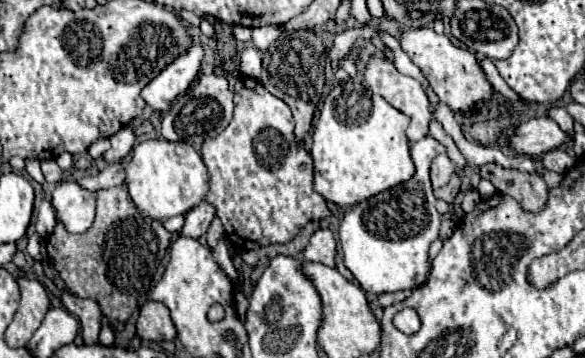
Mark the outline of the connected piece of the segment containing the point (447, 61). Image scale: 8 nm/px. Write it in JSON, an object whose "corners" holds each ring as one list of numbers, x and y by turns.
{"corners":[[432,28,404,30,400,34,400,46,410,56,410,60,426,74,438,98,454,112,468,114,476,106,476,102,488,100,492,96,492,86,488,84,486,74,480,70,476,56,466,48,456,46,446,34,436,34]]}

